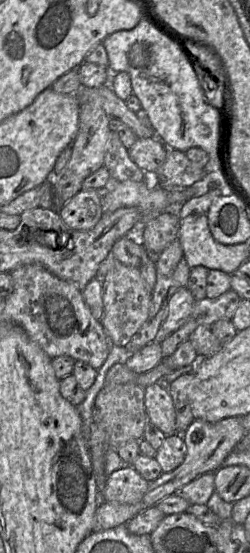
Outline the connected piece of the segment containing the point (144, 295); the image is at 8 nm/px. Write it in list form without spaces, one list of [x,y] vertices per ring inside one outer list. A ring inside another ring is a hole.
[[[115,262],[102,278],[103,317],[101,323],[111,342],[111,345],[125,347],[133,335],[142,327],[148,318],[152,290],[145,283],[139,268]]]

